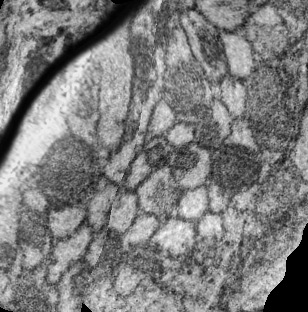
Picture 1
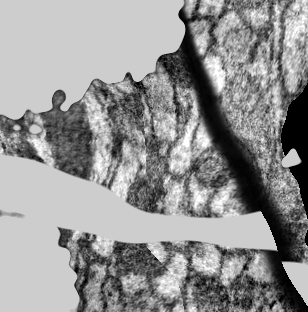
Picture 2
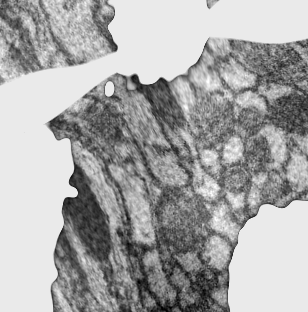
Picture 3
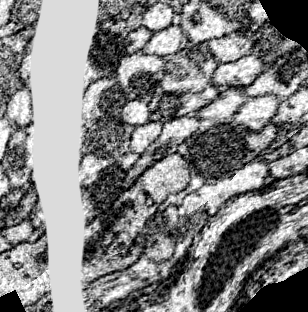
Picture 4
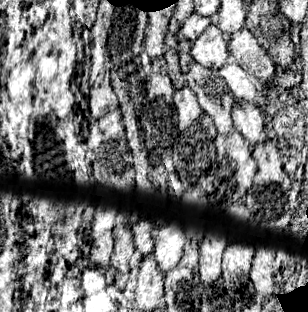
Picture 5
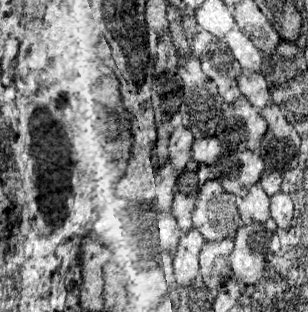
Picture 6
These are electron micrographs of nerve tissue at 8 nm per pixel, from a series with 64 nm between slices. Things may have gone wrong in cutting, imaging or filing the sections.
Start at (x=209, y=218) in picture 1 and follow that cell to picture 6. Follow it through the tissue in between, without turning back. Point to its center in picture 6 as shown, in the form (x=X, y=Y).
(x=281, y=205)

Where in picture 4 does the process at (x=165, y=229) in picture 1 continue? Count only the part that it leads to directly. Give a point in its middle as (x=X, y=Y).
(x=203, y=23)

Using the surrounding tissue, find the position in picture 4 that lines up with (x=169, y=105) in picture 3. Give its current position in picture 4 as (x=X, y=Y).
(x=105, y=184)

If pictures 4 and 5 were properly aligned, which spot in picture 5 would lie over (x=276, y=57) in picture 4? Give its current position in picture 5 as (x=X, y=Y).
(x=198, y=289)

